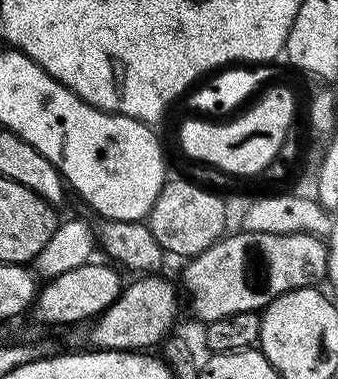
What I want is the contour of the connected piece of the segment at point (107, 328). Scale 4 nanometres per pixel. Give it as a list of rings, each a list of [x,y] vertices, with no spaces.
[[[157,273],[146,274],[144,277],[134,278],[137,279],[134,283],[126,282],[116,301],[92,320],[88,346],[99,351],[138,353],[153,349],[157,342],[158,346],[172,332],[169,330],[177,319],[177,310],[183,307],[182,300],[181,303],[177,300],[178,288],[173,288],[161,277]]]

